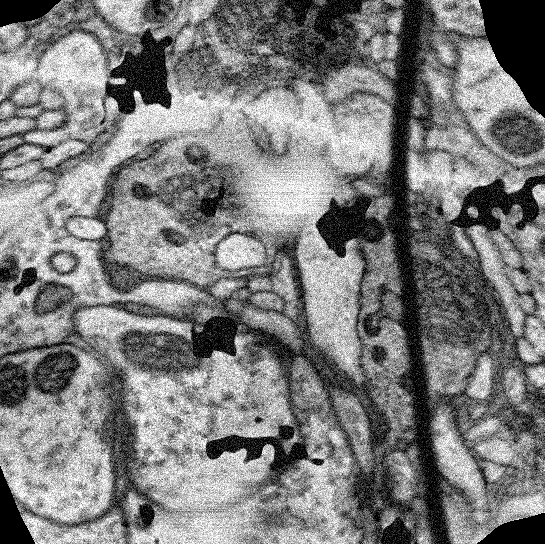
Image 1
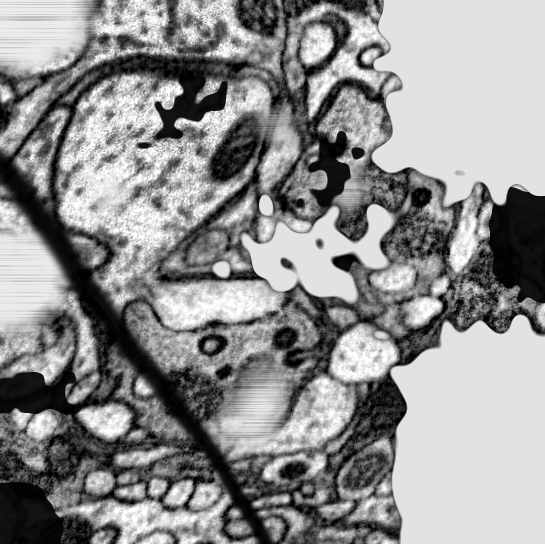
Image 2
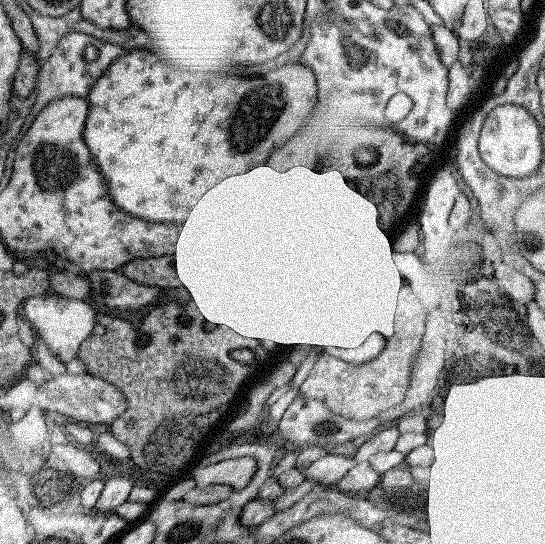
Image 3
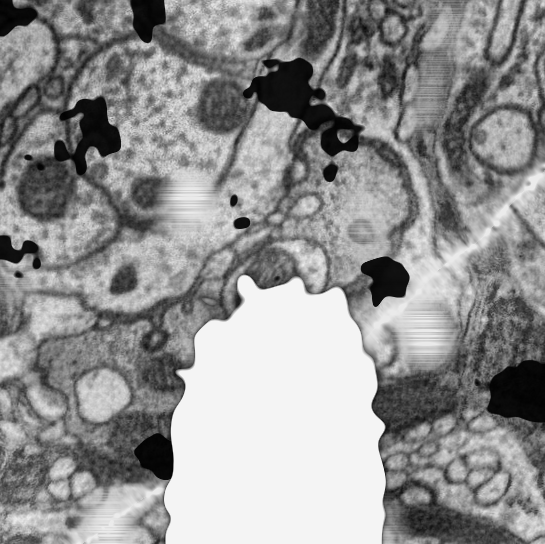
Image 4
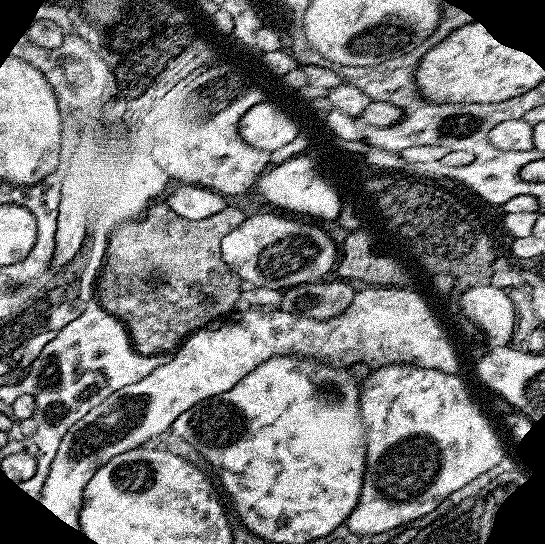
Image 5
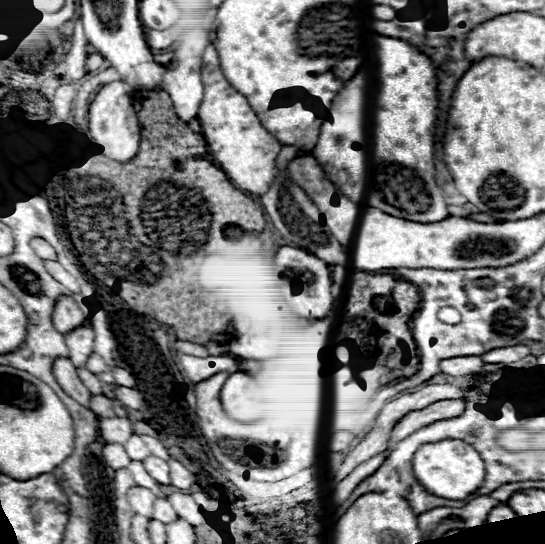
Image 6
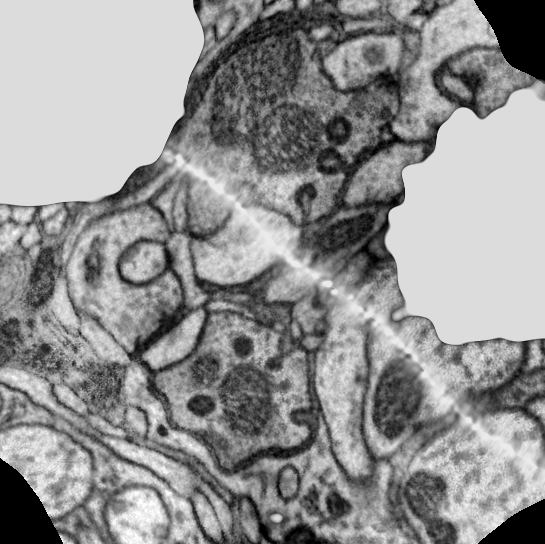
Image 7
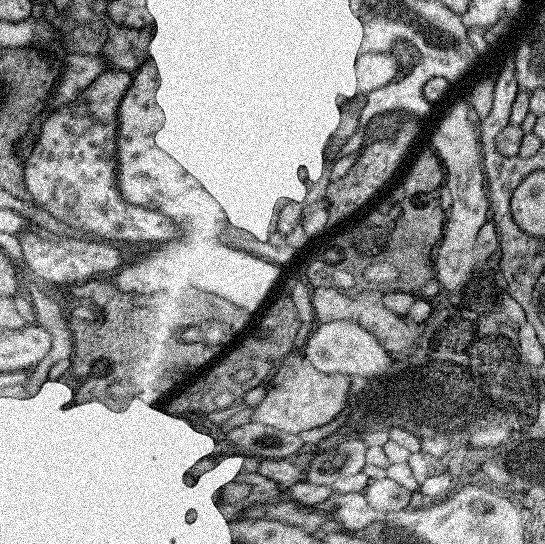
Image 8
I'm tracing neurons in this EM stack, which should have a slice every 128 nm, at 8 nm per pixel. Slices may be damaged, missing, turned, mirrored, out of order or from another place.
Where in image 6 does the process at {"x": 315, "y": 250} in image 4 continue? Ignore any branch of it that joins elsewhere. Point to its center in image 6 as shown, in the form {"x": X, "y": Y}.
{"x": 310, "y": 300}

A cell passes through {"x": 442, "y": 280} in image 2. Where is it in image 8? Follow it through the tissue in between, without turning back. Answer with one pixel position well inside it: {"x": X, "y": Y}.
{"x": 399, "y": 303}

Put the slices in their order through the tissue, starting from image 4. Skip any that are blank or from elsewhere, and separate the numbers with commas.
4, 5, 6, 7, 3, 1, 8, 2

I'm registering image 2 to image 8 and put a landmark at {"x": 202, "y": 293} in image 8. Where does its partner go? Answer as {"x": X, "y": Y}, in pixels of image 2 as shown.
{"x": 173, "y": 326}

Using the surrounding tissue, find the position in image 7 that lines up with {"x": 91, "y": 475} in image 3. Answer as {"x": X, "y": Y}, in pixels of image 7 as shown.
{"x": 324, "y": 0}

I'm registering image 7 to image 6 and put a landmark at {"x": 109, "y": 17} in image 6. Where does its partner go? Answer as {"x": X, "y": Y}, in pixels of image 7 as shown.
{"x": 463, "y": 25}

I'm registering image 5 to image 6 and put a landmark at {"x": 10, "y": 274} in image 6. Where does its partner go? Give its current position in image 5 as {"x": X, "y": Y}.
{"x": 480, "y": 112}

